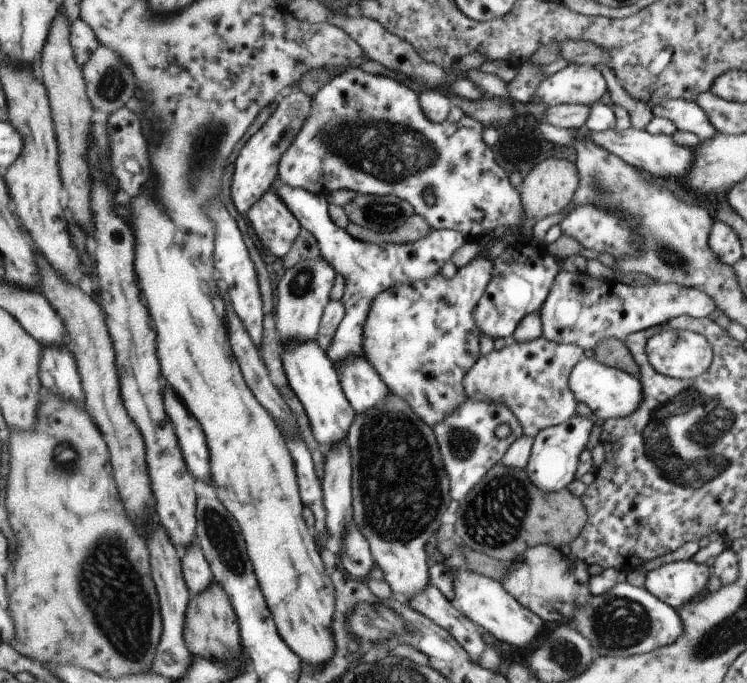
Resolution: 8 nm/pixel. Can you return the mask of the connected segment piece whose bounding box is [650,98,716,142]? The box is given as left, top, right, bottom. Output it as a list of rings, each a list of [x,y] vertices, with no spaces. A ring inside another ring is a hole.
[[[681,99],[667,100],[650,108],[653,117],[663,117],[673,122],[677,131],[695,134],[699,142],[707,142],[715,136],[716,131],[709,124],[705,112],[695,104],[695,101]]]

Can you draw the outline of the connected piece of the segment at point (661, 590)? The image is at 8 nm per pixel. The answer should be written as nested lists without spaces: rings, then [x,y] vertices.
[[[691,559],[670,562],[646,572],[644,586],[653,596],[679,610],[681,604],[705,590],[712,576],[710,569],[706,563],[697,564]]]

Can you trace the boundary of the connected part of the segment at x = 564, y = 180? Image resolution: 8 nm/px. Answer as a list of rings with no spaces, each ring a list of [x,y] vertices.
[[[547,158],[547,160],[538,161],[522,178],[518,189],[524,218],[535,218],[538,221],[545,216],[557,214],[573,198],[579,184],[579,173],[573,174],[571,162],[559,158]]]

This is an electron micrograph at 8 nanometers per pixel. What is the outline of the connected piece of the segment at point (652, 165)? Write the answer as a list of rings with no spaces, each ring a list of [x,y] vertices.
[[[629,126],[627,129],[616,131],[604,130],[603,132],[587,131],[587,138],[601,146],[607,152],[613,153],[625,161],[625,164],[633,166],[633,168],[644,171],[653,177],[682,179],[687,178],[689,168],[693,166],[693,150],[687,146],[679,146],[675,140],[669,135],[663,134],[651,135],[649,132],[641,129],[634,129]]]

